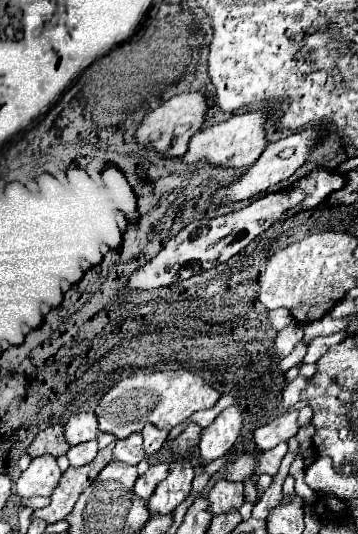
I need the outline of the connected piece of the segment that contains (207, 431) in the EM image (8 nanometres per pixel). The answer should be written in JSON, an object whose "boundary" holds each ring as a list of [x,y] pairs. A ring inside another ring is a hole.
{"boundary":[[[238,405],[226,407],[208,427],[202,429],[200,437],[200,463],[210,463],[216,457],[224,455],[236,441],[240,429],[242,429],[244,415],[240,413]]]}

